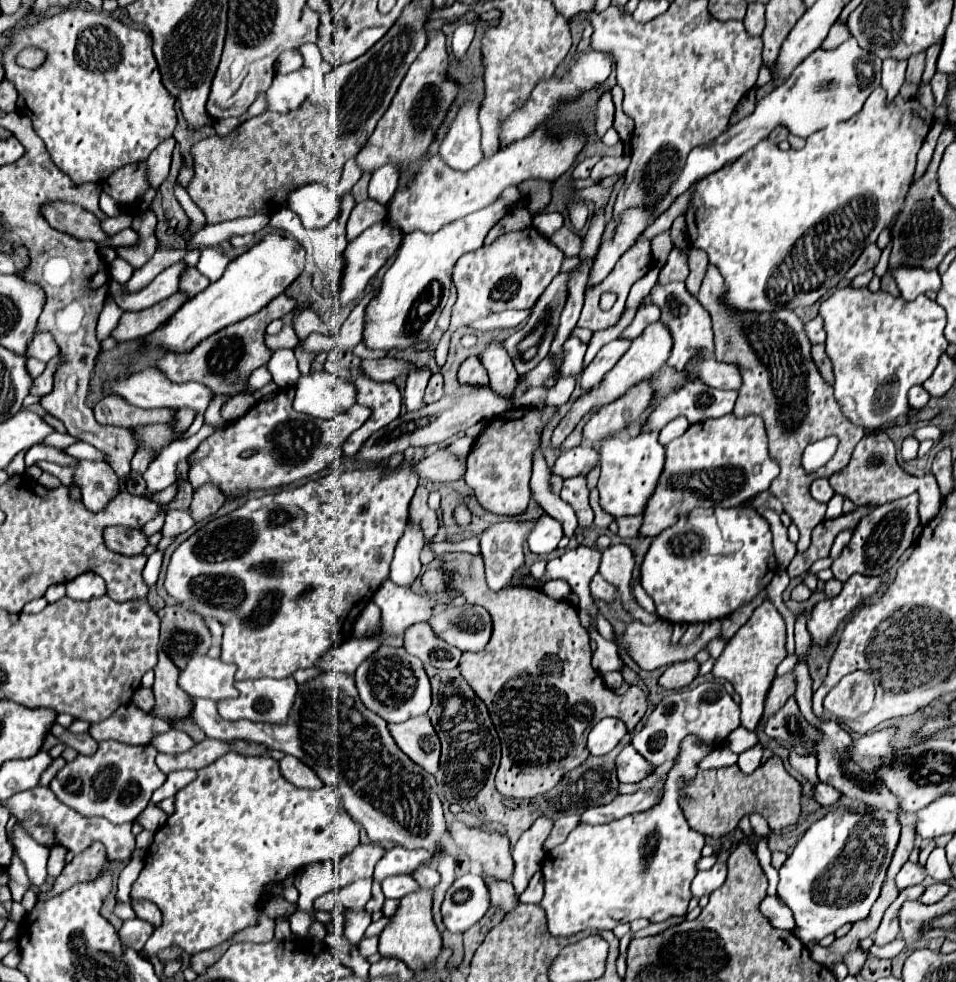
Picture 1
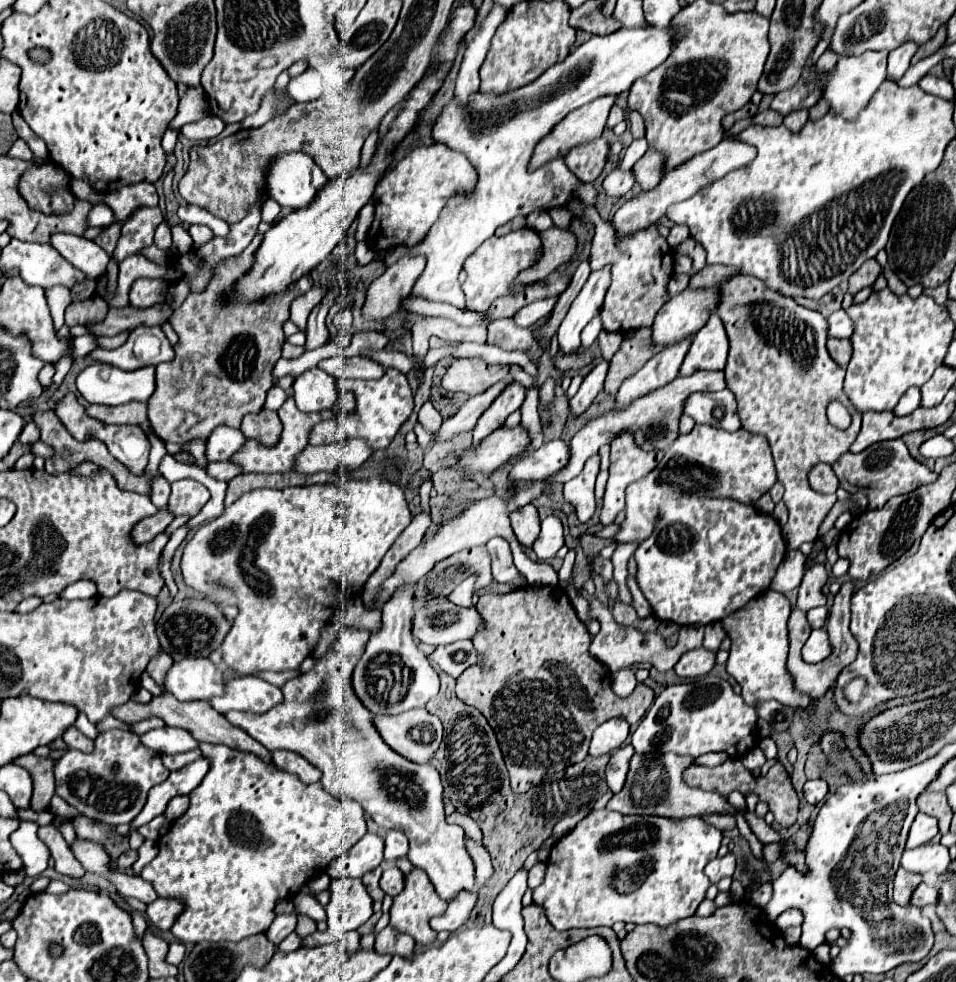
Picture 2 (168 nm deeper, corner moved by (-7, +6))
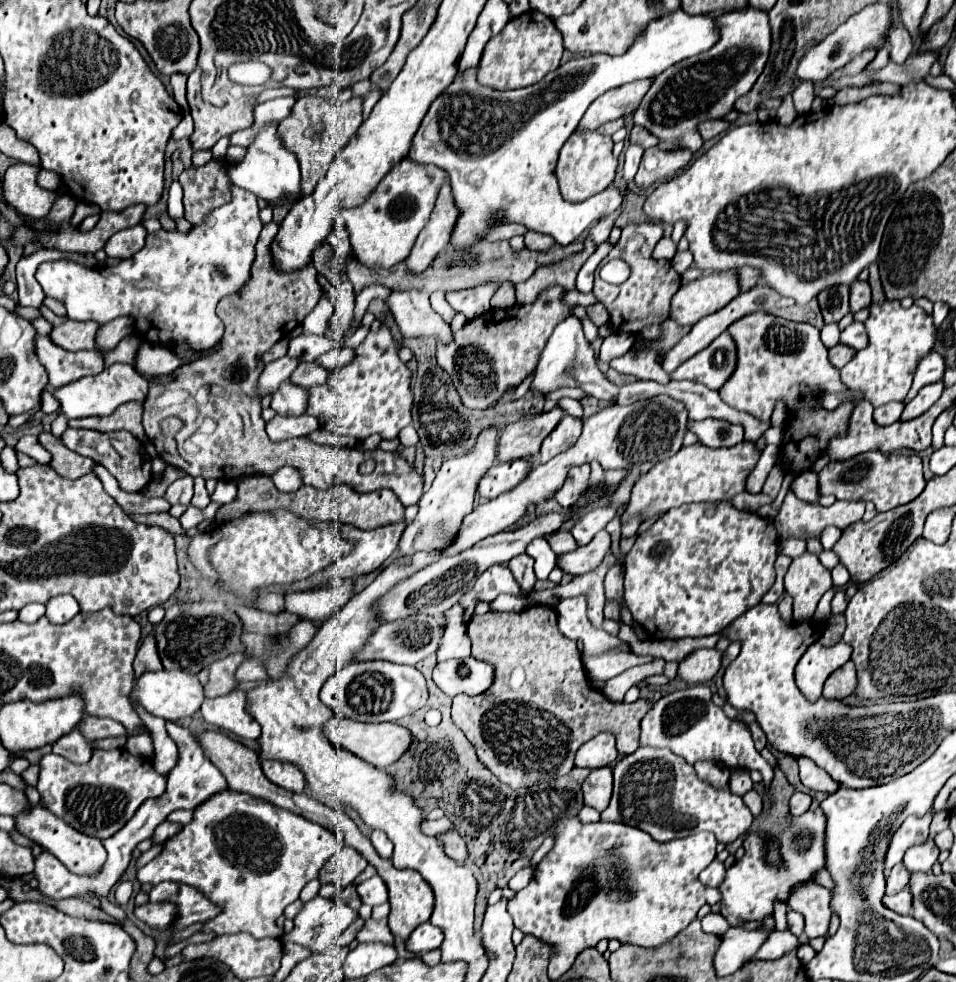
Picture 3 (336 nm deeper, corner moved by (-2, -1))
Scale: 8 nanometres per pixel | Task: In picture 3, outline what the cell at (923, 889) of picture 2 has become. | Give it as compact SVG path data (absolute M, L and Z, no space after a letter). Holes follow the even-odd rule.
M905 888L893 896L883 896L883 904L887 908L891 908L893 912L899 912L899 914L909 914L911 912L911 892Z

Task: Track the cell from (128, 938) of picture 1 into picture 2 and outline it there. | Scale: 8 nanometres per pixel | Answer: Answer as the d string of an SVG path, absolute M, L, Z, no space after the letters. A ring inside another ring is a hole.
M156 899L154 903L148 905L146 909L146 915L148 915L148 921L158 929L158 931L168 931L176 919L176 915L180 913L182 905L178 901L172 901L172 899Z

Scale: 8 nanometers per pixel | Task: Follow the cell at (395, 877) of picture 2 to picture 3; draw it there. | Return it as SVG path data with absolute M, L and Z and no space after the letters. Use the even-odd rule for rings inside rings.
M373 876L365 882L361 882L357 886L357 894L359 894L359 900L369 906L379 906L379 904L387 902L387 886L379 876Z

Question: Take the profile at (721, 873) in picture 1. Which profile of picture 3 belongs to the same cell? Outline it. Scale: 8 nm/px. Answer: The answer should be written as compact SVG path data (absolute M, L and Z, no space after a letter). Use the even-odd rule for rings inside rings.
M713 860L701 874L699 874L699 880L709 886L709 888L717 888L721 884L725 876L725 866L719 862L719 860Z

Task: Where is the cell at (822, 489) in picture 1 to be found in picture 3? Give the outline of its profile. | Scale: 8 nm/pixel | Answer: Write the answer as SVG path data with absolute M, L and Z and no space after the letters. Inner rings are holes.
M801 472L793 482L791 490L799 500L805 502L817 502L819 500L819 488L817 488L817 474L815 472Z

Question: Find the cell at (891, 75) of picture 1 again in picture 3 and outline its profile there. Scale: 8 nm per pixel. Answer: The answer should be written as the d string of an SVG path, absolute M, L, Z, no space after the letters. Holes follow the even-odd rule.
M901 20L893 28L893 32L889 34L889 42L891 42L891 62L903 64L907 60L907 56L913 52L913 42L911 42L909 32L901 24Z

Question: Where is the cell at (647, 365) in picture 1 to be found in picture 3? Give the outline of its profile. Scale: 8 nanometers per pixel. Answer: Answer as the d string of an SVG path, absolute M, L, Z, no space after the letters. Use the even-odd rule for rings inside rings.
M737 270L711 272L685 286L671 300L671 318L677 324L695 324L697 320L721 310L741 292Z

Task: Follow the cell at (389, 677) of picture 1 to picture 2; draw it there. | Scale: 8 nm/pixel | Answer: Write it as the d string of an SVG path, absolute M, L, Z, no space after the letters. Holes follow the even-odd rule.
M416 583L404 585L404 589L400 589L400 593L392 597L392 601L384 603L382 631L370 637L364 655L354 667L354 691L360 697L360 701L376 715L398 715L414 707L424 707L432 697L438 695L440 689L438 673L428 663L426 655L414 645L410 629L414 613L414 589Z

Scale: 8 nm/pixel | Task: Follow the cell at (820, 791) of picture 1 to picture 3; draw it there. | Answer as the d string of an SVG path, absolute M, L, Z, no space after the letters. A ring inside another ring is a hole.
M795 792L789 800L789 814L791 816L801 816L809 810L809 806L811 806L811 796L803 794L803 792Z

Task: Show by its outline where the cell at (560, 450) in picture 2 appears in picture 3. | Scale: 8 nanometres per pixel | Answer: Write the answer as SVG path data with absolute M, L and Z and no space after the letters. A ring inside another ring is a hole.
M513 460L507 464L495 462L479 480L477 492L483 498L495 498L501 492L515 488L515 484L519 484L529 474L529 470L531 468L529 468L527 460Z

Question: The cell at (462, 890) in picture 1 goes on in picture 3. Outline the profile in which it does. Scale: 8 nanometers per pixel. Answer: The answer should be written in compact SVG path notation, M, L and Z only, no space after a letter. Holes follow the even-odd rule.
M425 922L425 924L417 926L417 928L411 932L411 936L409 936L407 942L405 942L405 948L407 948L411 954L419 956L419 954L423 954L423 952L429 952L429 950L439 948L441 942L443 942L443 932L441 932L439 928L435 928L431 922Z

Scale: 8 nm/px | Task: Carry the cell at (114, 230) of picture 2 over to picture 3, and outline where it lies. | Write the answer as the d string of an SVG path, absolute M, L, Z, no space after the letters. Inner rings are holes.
M37 250L29 256L23 256L19 262L17 262L17 292L19 292L19 304L25 304L25 306L33 306L33 308L39 308L43 304L43 298L45 294L41 292L41 286L39 282L35 280L35 270L41 262L45 260L62 260L63 258L73 260L83 264L85 255L81 253L68 253L68 252L49 252L49 250Z

